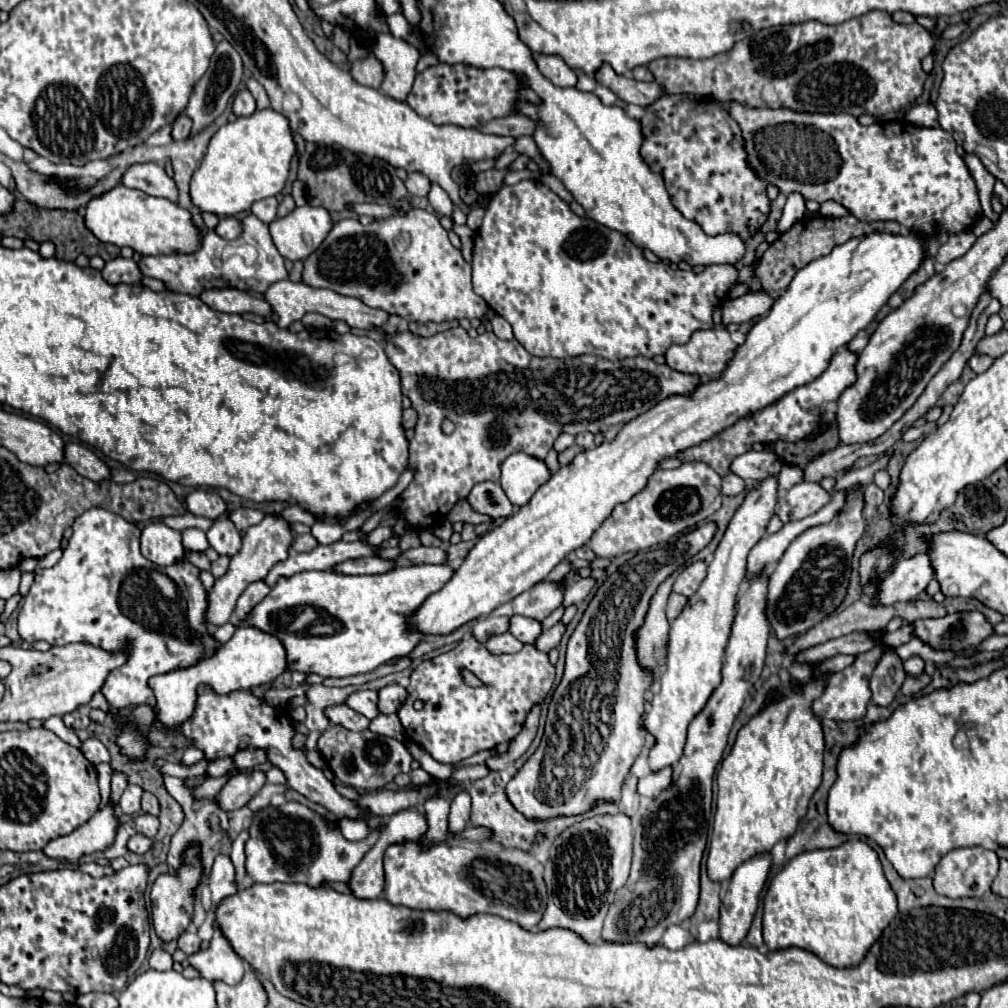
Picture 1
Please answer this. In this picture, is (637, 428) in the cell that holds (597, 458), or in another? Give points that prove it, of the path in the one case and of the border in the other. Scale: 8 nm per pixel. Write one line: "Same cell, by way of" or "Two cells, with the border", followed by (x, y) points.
Same cell, by way of (618, 445)

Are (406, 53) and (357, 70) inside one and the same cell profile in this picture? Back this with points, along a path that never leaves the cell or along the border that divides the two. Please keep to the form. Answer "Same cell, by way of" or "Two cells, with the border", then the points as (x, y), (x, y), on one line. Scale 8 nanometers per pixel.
Two cells, with the border (371, 50), (373, 51), (373, 54), (383, 63), (384, 80), (381, 84), (380, 89)

